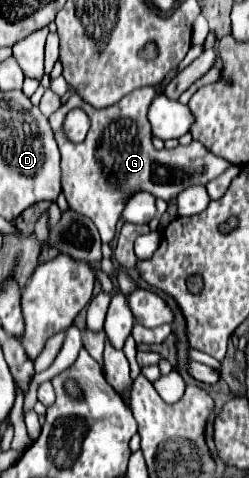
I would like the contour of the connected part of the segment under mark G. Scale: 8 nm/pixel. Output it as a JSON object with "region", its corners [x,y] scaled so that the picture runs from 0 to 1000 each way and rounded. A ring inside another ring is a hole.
{"region":[[[610,180],[554,184],[426,228],[386,228],[337,215],[313,199],[289,199],[201,245],[201,262],[225,278],[217,287],[249,320],[249,404],[265,400],[281,437],[378,462],[410,508],[442,508],[458,500],[490,437],[538,404],[602,400],[610,408],[683,421],[747,391],[827,387],[932,349],[908,333],[851,324],[803,295],[771,295],[755,308],[715,303],[707,312],[627,316],[610,303],[610,270],[594,253],[602,211],[618,211]],[[281,228],[329,228],[361,245],[361,278],[329,299],[289,299],[249,287],[249,253]]]}

